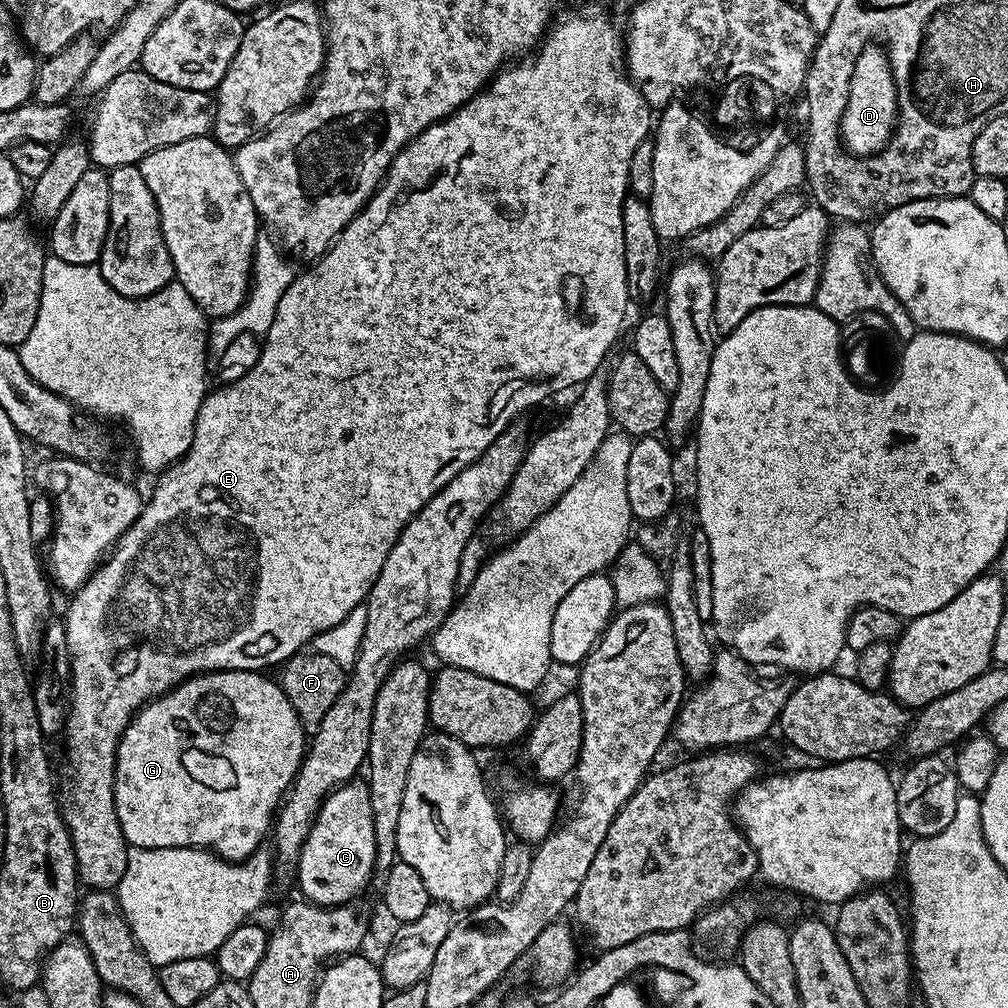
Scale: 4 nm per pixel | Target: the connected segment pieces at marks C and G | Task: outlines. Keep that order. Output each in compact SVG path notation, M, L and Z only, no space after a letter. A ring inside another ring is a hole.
M353 778L347 784L335 788L322 802L310 834L300 851L295 883L300 884L299 895L303 899L321 904L323 908L338 908L351 905L355 896L362 895L364 887L372 880L372 872L376 871L376 839L374 818L370 810L370 790L363 779Z
M201 672L199 676L189 676L183 684L173 688L144 707L133 716L120 739L116 751L116 781L114 782L114 806L122 834L134 848L206 848L224 860L243 862L255 852L261 851L260 844L269 839L274 828L277 811L295 780L306 755L306 730L300 724L290 698L280 689L275 679L267 680L260 672Z

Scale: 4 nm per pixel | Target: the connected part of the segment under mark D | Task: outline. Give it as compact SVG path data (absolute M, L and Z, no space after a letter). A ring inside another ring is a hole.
M880 46L863 48L856 59L854 74L850 78L850 94L846 102L846 110L840 119L840 138L853 156L874 156L888 145L888 139L896 128L896 83L892 77L892 67L888 61L887 51Z

